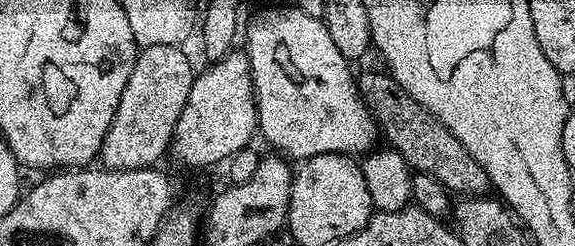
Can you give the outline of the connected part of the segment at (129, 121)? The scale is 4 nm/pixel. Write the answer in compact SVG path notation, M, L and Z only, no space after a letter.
M172 44L138 51L131 78L127 78L127 86L123 86L123 98L119 98L115 118L103 138L99 160L104 167L115 170L152 168L164 152L170 151L173 131L187 102L187 94L191 94L195 75L195 67L185 50Z

